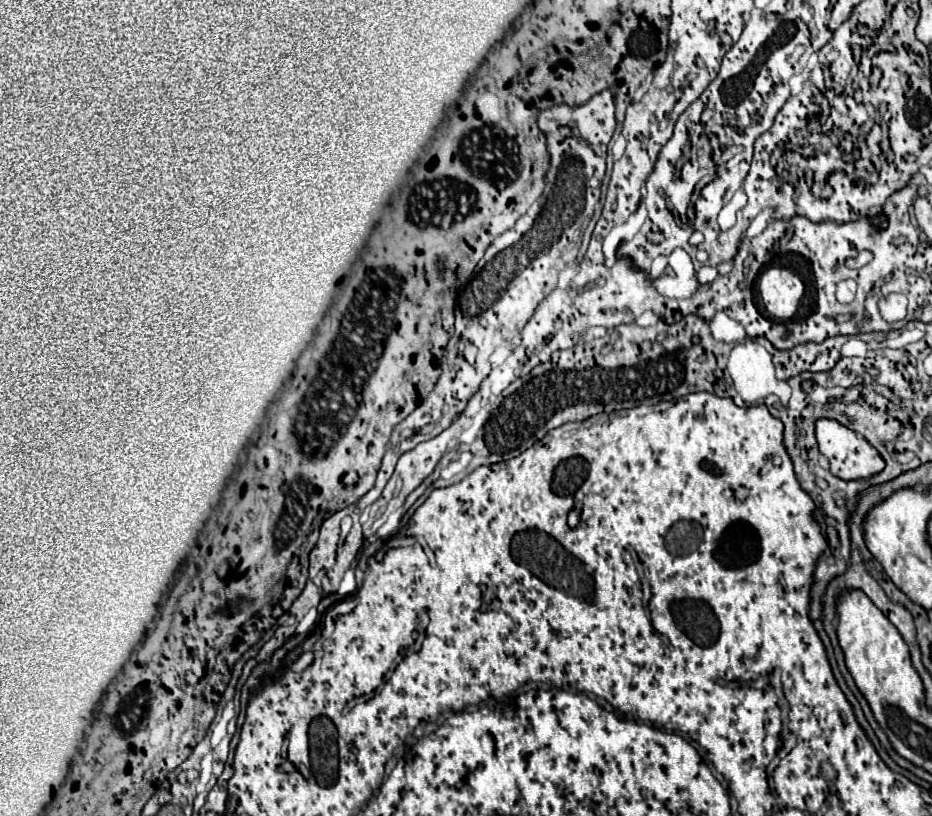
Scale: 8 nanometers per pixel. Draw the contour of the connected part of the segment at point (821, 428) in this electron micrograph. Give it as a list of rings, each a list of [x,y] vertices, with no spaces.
[[[823,418],[817,422],[817,442],[821,454],[831,462],[831,472],[843,480],[869,478],[885,466],[877,450],[863,436],[835,420]]]

